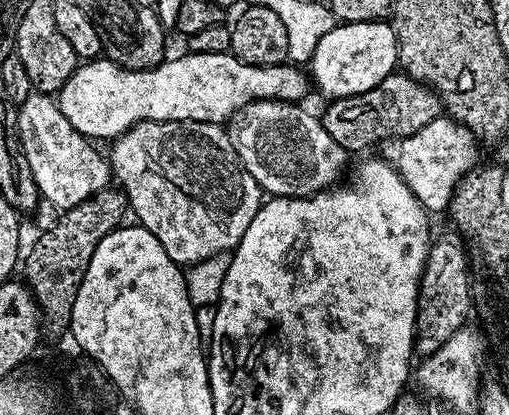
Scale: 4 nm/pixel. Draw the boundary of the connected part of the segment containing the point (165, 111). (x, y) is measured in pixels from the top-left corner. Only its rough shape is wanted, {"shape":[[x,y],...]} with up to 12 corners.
{"shape":[[230,53],[147,71],[84,62],[57,93],[69,125],[226,124],[259,99],[299,103],[309,75]]}

